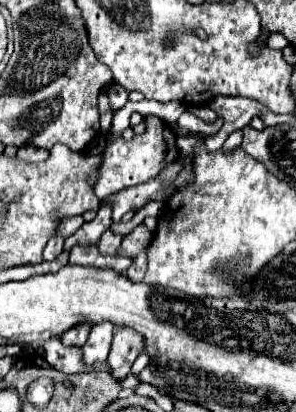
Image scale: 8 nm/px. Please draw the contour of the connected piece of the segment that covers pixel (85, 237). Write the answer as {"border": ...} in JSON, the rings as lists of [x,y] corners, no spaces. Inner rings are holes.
{"border":[[[103,203],[101,209],[97,211],[97,217],[91,223],[83,223],[78,233],[74,233],[65,240],[63,250],[69,252],[71,247],[75,247],[75,245],[97,243],[101,233],[109,227],[111,227],[111,205]]]}

